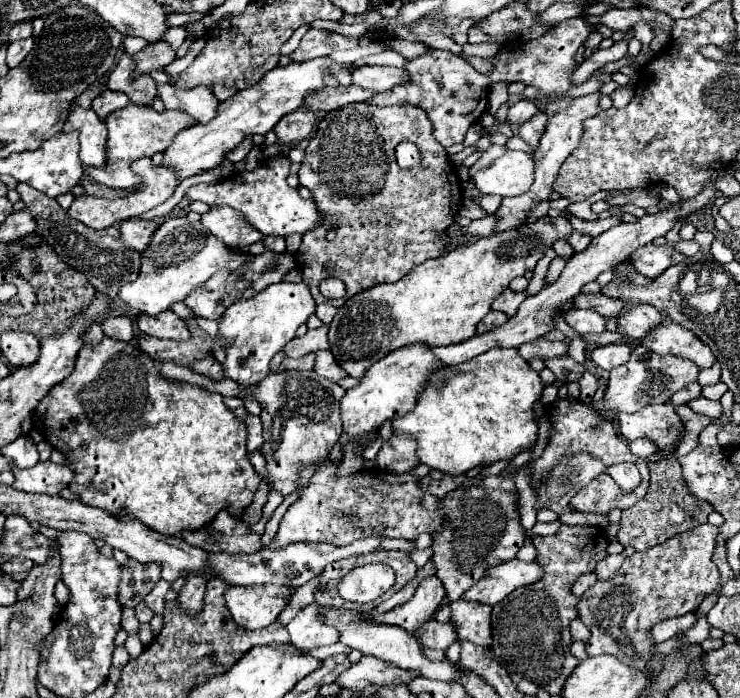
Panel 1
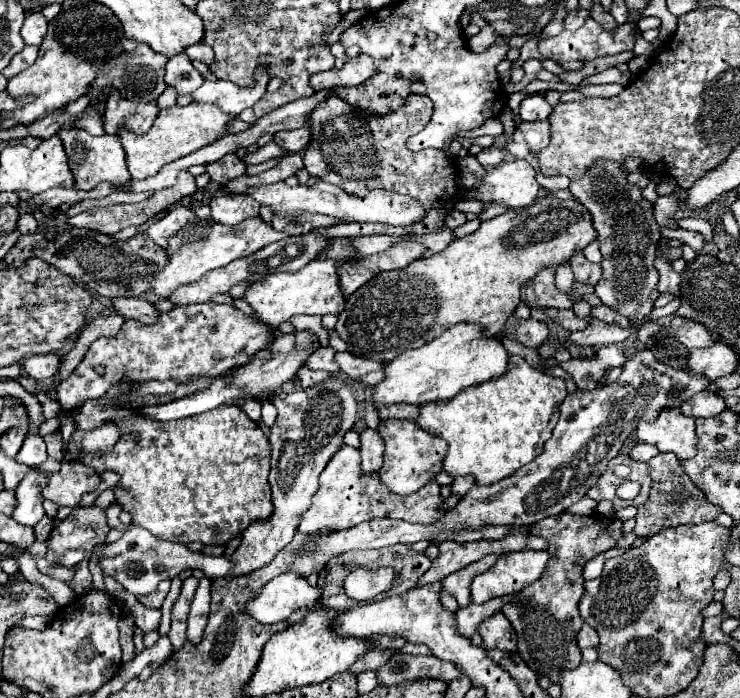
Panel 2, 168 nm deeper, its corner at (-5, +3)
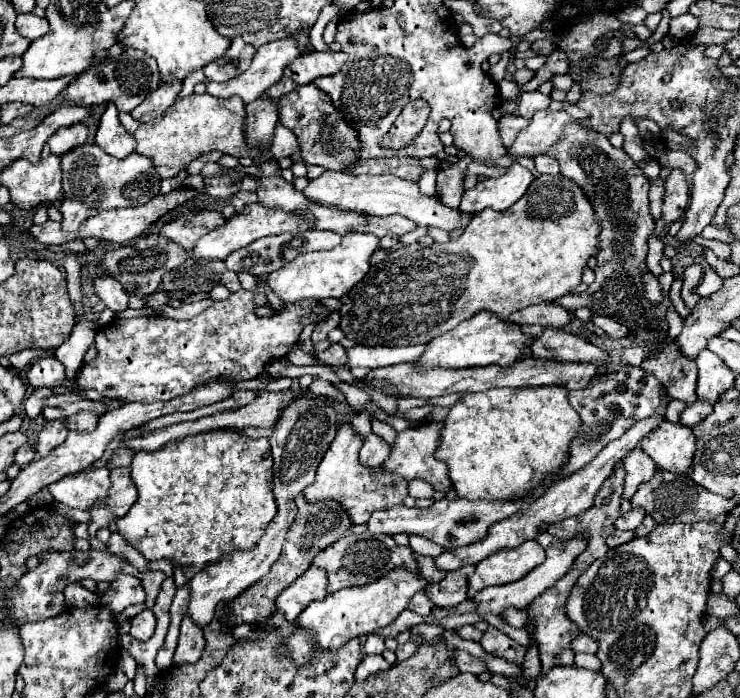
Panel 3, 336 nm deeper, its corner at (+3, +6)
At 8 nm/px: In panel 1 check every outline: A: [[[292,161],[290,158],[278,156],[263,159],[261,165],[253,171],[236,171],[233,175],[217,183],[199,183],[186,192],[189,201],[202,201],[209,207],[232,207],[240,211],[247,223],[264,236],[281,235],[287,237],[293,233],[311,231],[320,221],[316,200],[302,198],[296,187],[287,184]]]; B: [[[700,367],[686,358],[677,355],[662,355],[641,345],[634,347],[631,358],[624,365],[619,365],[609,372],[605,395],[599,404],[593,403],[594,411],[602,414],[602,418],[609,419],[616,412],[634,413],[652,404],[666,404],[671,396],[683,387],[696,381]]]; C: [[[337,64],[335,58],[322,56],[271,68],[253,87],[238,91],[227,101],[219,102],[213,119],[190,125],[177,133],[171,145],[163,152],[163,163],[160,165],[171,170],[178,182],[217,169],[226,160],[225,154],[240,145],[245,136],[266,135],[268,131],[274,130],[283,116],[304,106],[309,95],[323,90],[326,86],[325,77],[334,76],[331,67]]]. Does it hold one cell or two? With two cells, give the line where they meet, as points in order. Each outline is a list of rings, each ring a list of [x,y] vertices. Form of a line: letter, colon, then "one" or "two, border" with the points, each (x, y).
A: one
B: one
C: one

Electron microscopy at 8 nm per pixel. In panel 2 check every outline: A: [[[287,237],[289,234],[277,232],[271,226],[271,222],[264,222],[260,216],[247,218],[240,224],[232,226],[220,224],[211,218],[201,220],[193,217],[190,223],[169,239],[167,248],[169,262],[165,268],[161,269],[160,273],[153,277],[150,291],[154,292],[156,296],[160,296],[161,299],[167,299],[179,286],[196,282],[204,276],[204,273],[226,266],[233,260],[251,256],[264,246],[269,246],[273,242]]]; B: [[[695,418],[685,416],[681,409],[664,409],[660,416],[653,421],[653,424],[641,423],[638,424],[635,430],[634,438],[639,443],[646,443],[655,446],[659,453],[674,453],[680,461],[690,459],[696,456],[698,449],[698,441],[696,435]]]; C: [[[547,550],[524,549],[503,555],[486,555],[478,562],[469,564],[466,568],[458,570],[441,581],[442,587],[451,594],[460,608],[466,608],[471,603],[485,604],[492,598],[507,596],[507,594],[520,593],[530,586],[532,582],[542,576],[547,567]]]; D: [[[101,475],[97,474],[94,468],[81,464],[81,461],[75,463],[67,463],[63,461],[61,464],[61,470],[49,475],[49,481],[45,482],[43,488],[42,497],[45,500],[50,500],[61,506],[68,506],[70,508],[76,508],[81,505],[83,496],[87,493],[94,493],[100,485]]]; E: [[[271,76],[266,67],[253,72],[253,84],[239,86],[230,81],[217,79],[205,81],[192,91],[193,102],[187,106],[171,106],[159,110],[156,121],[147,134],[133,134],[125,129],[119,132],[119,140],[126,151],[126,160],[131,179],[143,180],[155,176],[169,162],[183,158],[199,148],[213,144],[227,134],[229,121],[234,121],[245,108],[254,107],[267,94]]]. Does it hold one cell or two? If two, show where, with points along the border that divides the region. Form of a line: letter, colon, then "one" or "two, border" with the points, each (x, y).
A: one
B: one
C: two, border (500, 555), (488, 569), (478, 573), (471, 580), (469, 590), (472, 602)
D: one
E: two, border (193, 102), (214, 103), (222, 111), (234, 117)

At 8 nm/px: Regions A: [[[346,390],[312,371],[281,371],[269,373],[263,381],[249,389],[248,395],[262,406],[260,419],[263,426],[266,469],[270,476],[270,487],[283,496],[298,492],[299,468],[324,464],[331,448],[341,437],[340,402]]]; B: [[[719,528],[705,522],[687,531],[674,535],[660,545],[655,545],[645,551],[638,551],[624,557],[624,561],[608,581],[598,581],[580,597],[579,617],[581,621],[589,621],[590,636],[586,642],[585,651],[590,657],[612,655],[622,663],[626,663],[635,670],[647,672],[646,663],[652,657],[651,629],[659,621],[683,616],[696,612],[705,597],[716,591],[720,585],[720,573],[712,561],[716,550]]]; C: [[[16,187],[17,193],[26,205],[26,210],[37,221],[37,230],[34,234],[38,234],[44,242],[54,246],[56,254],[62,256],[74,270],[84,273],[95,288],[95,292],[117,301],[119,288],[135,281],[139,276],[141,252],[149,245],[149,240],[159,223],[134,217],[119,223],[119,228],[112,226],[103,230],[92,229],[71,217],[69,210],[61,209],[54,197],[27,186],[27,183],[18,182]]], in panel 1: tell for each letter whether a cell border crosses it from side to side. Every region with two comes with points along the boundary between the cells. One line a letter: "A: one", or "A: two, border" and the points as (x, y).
A: one
B: one
C: two, border (118, 228), (121, 241), (126, 246), (140, 252)

